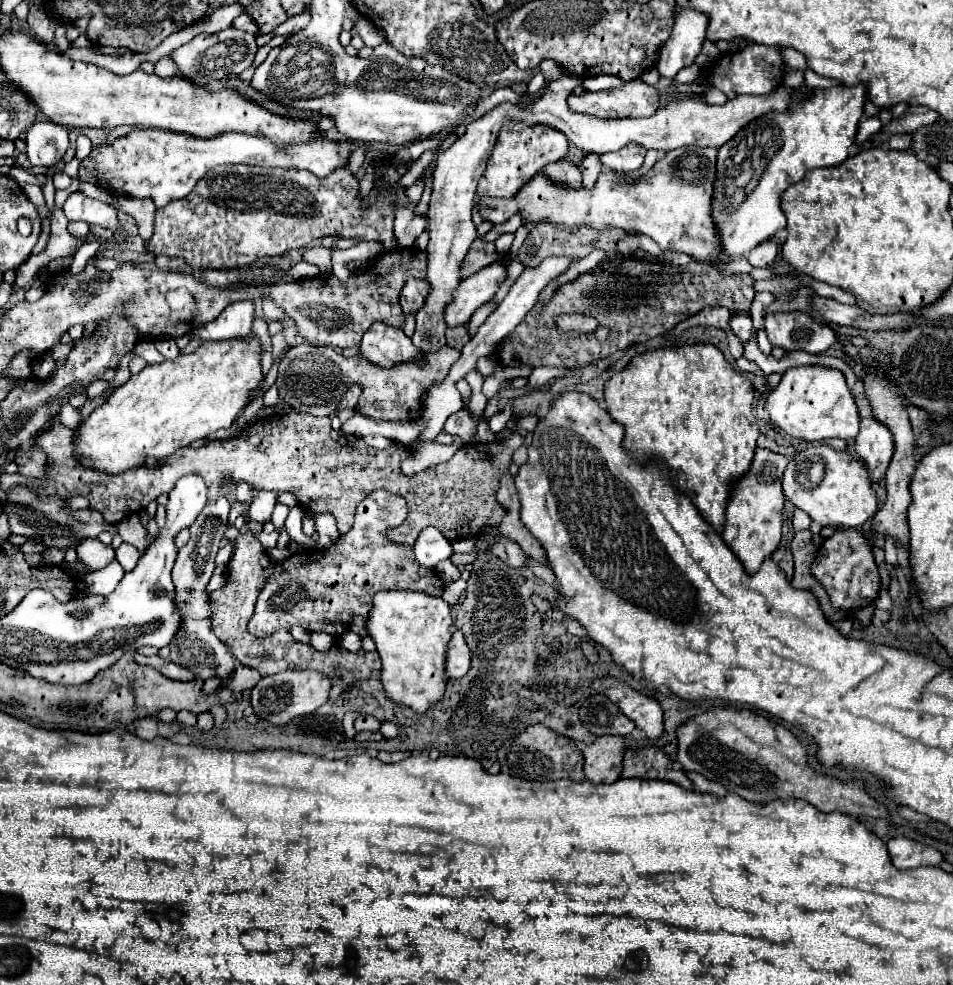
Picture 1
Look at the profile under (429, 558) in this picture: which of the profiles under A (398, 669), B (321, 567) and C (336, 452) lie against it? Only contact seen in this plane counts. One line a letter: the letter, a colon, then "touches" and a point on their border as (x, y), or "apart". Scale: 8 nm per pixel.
A: apart
B: touches (418, 562)
C: touches (434, 527)

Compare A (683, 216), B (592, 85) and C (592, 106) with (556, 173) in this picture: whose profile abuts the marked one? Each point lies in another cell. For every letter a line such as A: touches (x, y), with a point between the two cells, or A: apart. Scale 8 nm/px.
A: touches (559, 183)
B: apart
C: apart

